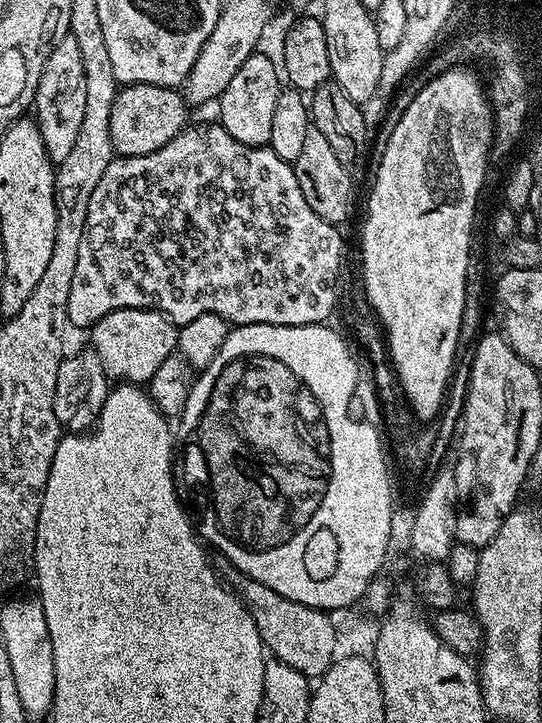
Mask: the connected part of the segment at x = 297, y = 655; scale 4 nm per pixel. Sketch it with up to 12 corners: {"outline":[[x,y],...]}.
{"outline":[[228,560],[214,567],[265,649],[309,679],[334,661],[329,613],[275,593]]}

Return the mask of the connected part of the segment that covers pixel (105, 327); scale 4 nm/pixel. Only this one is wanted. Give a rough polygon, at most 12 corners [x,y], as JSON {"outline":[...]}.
{"outline":[[149,308],[111,311],[92,350],[114,382],[146,384],[179,345]]}

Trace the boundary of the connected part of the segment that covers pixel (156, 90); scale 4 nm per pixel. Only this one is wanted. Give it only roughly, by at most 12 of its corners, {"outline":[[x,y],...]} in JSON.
{"outline":[[121,87],[110,110],[113,153],[154,154],[184,131],[175,88]]}

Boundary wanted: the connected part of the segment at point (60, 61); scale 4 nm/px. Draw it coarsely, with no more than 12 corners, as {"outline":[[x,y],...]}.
{"outline":[[70,34],[38,81],[34,119],[53,165],[86,111],[86,70]]}

